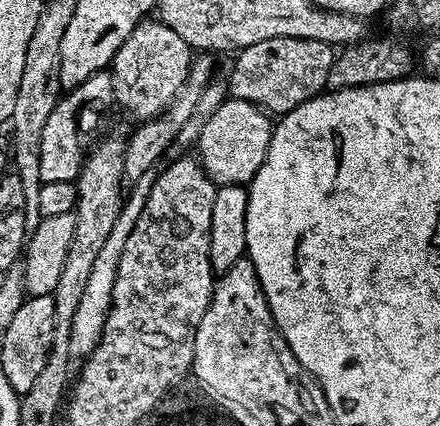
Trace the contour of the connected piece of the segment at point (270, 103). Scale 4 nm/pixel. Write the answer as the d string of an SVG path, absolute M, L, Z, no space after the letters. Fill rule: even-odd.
M267 38L267 42L255 42L255 46L236 53L237 61L227 79L228 95L234 100L257 104L270 114L290 112L304 100L326 91L334 55L334 45L307 38Z

